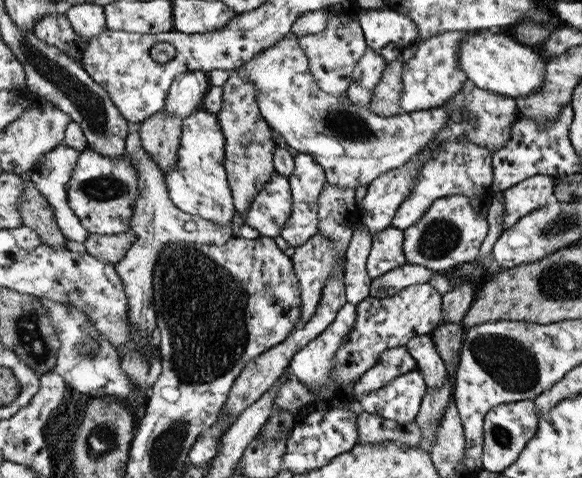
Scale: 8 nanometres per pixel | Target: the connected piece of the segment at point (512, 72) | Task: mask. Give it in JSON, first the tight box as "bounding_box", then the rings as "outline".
{"bounding_box":[459,30,547,99],"outline":[[[496,30],[470,31],[466,35],[466,40],[462,41],[459,55],[462,69],[479,89],[517,99],[540,91],[546,83],[547,63],[532,47],[523,45]]]}

